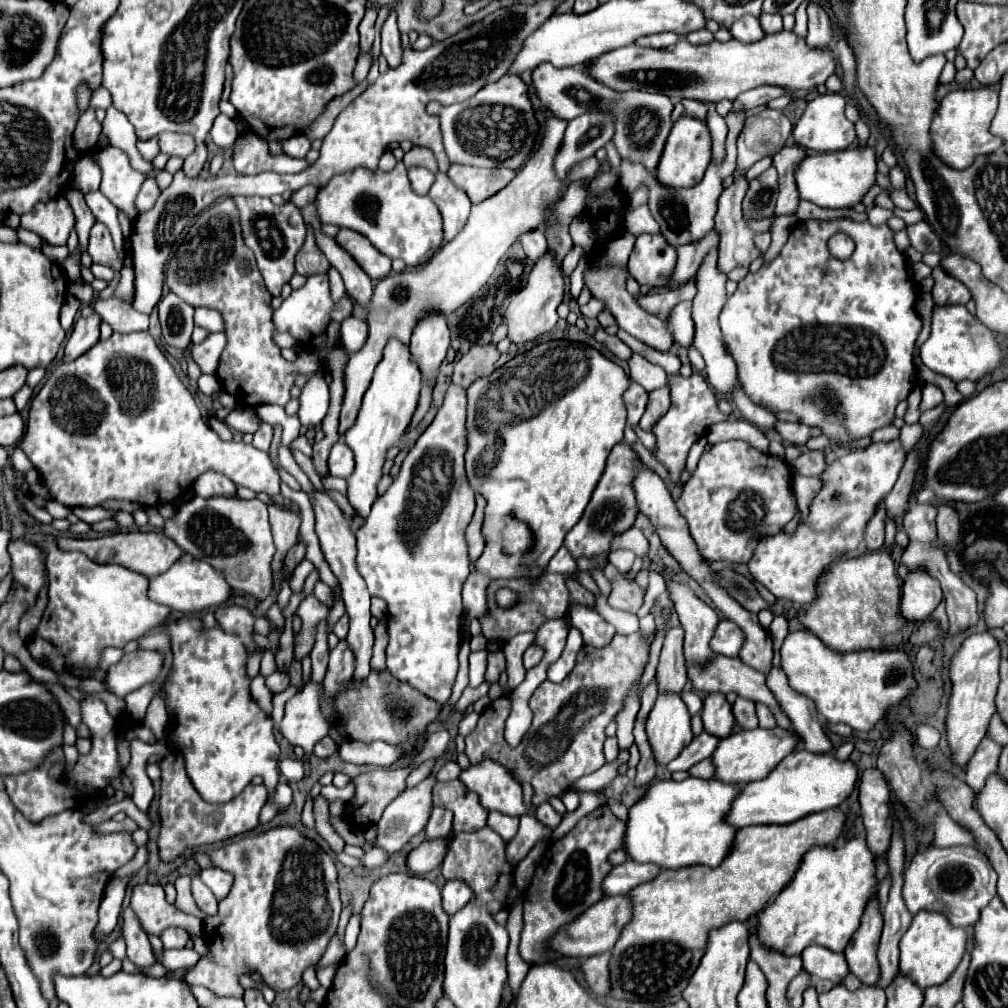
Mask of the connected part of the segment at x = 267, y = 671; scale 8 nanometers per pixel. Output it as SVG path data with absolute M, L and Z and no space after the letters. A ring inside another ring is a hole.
M264 650L260 663L260 674L268 677L268 675L271 675L275 670L277 670L277 667L273 653L270 650Z

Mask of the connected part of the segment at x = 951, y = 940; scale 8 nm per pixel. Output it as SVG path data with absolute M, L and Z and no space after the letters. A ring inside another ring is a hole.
M922 909L912 917L912 923L900 941L900 971L914 979L922 989L940 985L958 967L966 951L966 941L968 931L964 927L952 925L944 913Z

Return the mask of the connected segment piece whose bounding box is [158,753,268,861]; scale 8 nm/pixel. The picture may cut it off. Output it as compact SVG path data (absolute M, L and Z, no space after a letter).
M170 753L160 761L162 767L162 791L160 791L160 859L174 861L176 857L190 853L192 847L222 841L226 837L246 833L258 825L260 809L266 805L268 789L266 785L248 785L240 795L226 803L208 803L192 787L180 753Z

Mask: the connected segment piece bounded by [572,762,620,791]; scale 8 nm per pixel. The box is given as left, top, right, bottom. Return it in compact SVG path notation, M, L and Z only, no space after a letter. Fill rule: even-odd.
M606 763L598 771L585 775L578 779L572 789L582 789L582 791L594 791L594 789L604 789L618 774L618 765Z

